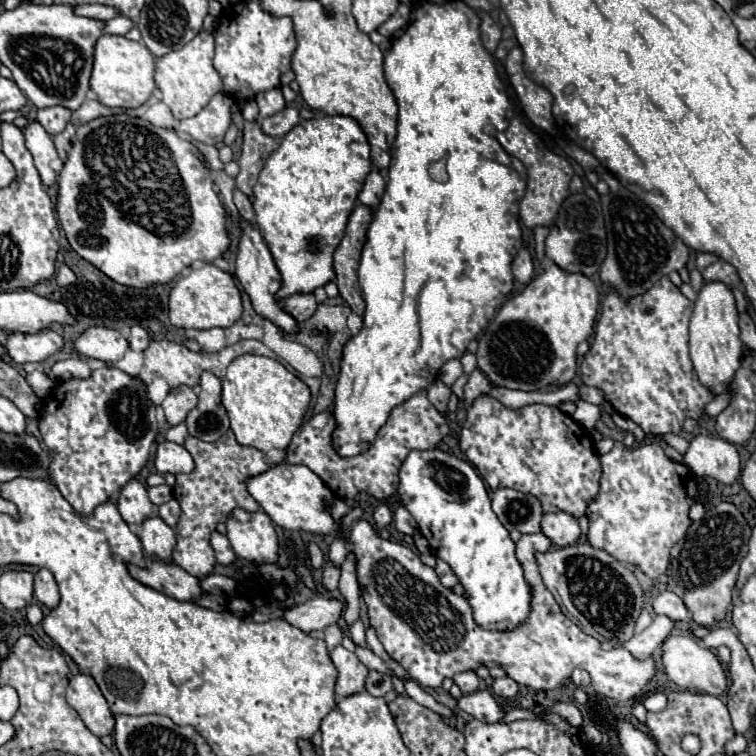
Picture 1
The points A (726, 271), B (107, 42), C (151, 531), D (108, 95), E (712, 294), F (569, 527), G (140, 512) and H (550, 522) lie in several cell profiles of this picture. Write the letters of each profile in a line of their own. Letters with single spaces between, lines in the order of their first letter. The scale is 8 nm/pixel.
A
B D
C
E
F H
G

